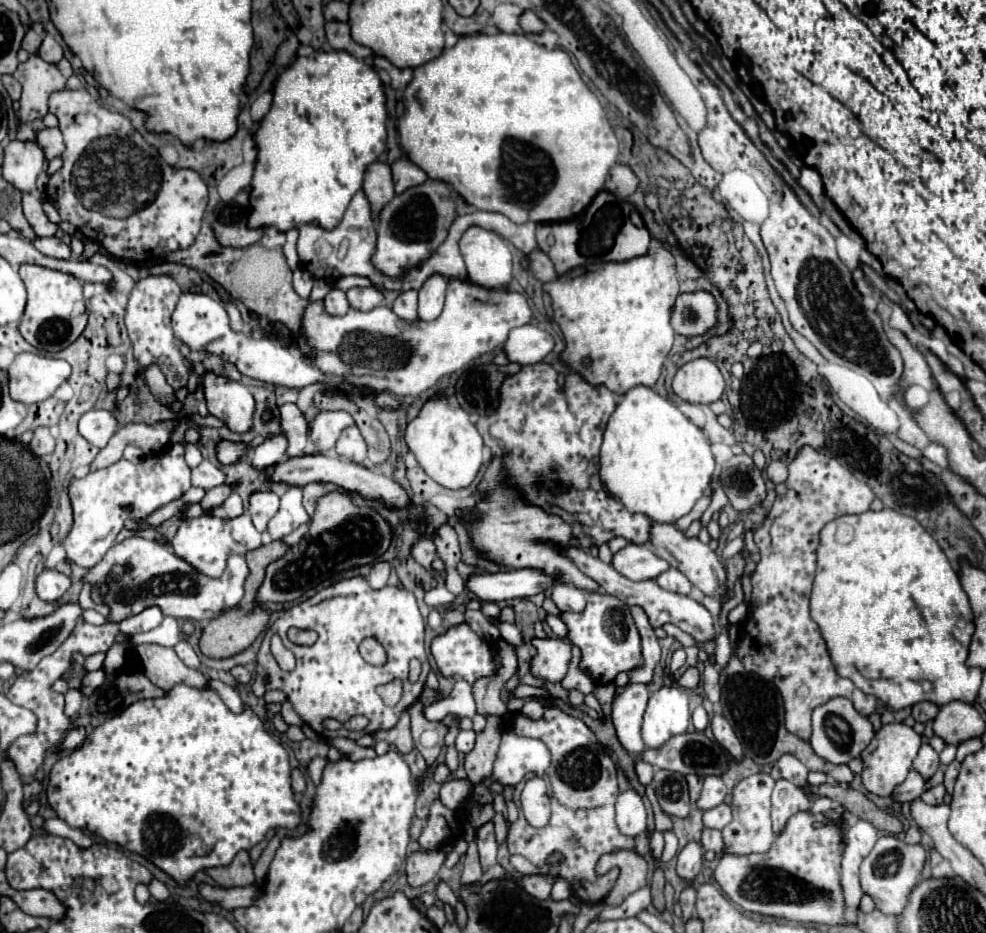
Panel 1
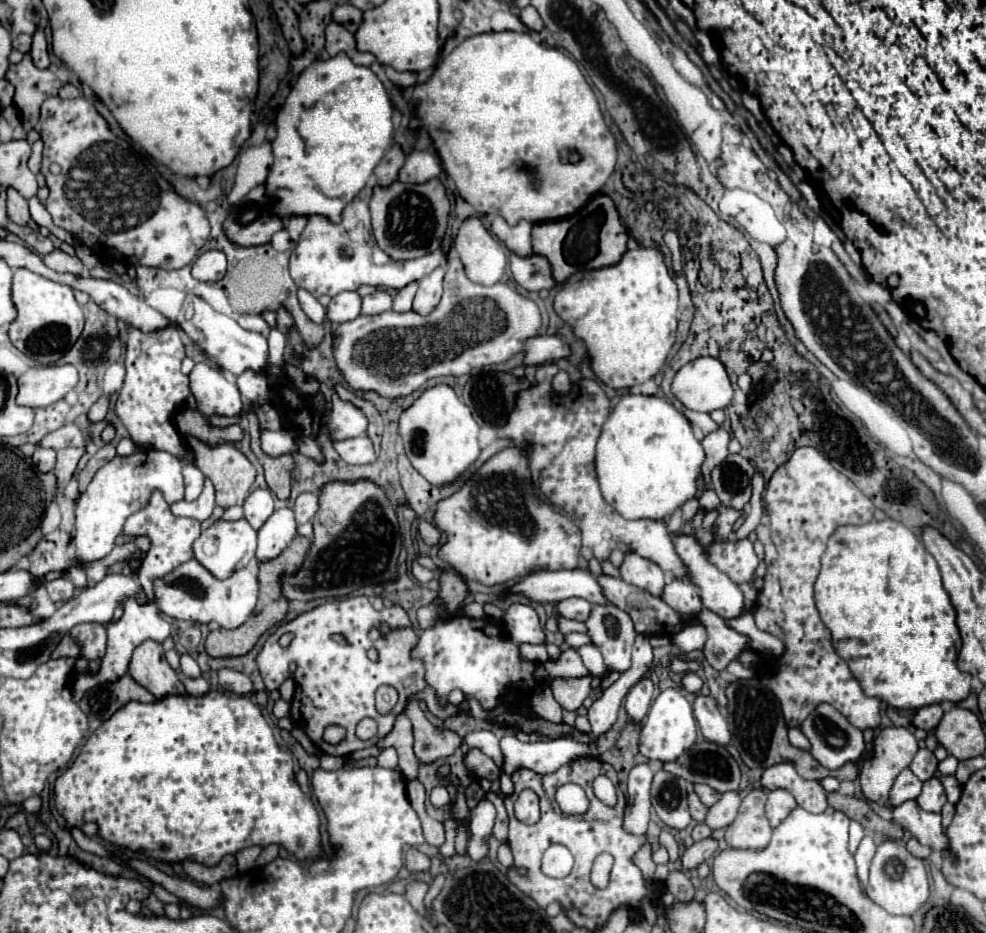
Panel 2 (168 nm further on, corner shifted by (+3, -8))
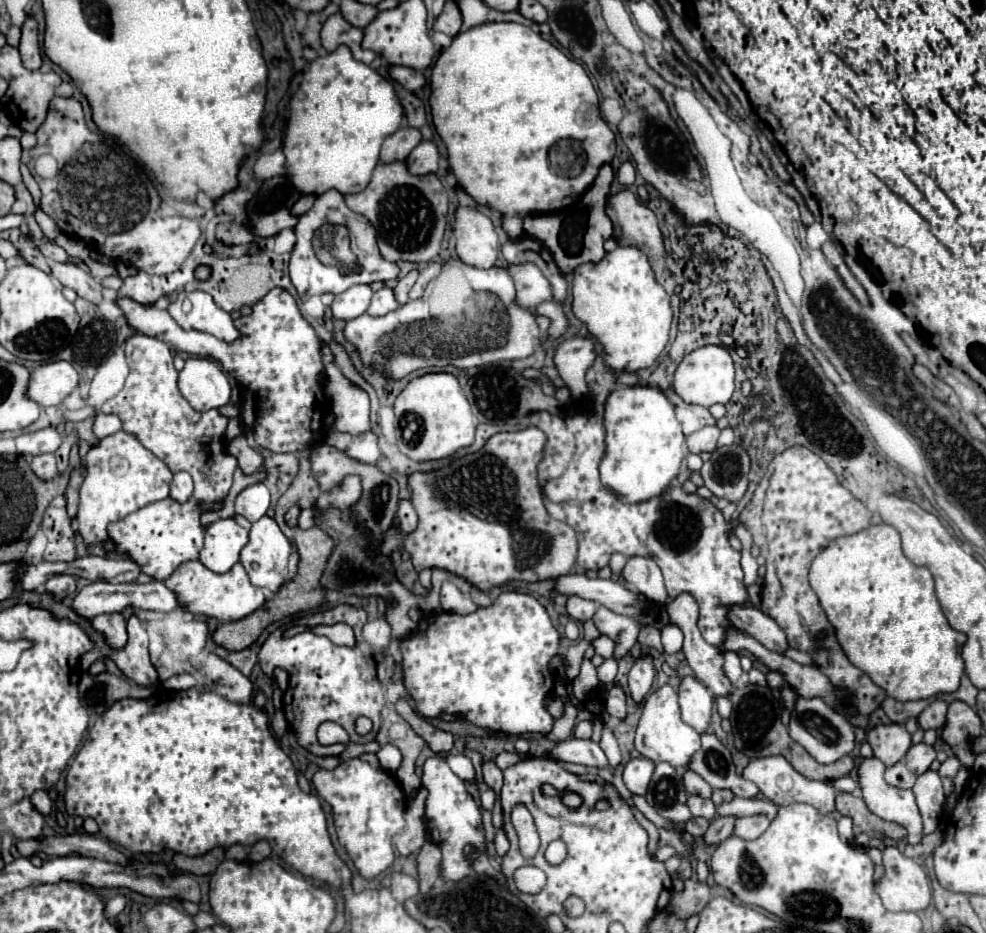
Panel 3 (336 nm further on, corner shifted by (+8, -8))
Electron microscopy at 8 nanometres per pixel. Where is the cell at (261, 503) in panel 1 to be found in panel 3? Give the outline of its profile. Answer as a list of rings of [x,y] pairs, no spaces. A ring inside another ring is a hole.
[[[254,483],[244,491],[240,491],[240,495],[236,497],[236,513],[244,515],[252,523],[264,517],[268,507],[270,507],[270,493],[264,483]]]

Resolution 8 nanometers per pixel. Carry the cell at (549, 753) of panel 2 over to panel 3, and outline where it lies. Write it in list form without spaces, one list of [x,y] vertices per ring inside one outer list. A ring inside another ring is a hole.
[[[566,739],[554,745],[550,751],[552,759],[580,763],[580,765],[592,765],[592,767],[608,767],[608,759],[598,743],[584,741],[584,739]]]

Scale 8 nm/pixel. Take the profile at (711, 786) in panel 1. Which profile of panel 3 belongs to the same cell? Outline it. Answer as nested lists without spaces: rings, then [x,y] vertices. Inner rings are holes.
[[[686,769],[684,773],[684,787],[688,795],[700,795],[700,797],[710,797],[712,795],[712,787],[696,773],[692,773],[690,769]]]

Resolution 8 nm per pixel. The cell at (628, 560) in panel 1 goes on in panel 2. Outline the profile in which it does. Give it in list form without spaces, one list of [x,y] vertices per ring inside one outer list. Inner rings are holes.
[[[637,553],[625,555],[625,561],[619,567],[619,573],[625,583],[641,587],[641,589],[649,591],[651,595],[661,595],[661,591],[663,591],[665,577],[663,577],[663,571],[659,569],[659,565],[655,565],[653,561],[645,559],[645,557],[639,557]]]

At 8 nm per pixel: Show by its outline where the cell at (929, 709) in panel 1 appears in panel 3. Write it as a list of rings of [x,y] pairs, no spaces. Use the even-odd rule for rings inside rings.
[[[936,699],[936,701],[932,701],[932,703],[918,715],[918,725],[920,725],[924,731],[926,731],[926,729],[940,729],[940,727],[944,727],[946,711],[948,711],[948,703]]]

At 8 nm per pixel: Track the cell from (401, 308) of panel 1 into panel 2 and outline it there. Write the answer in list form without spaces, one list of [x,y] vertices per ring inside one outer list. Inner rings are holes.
[[[409,283],[407,287],[403,287],[403,289],[395,295],[395,299],[393,299],[393,311],[397,311],[397,313],[407,313],[407,311],[411,311],[411,303],[413,303],[415,291],[417,291],[417,283]]]

